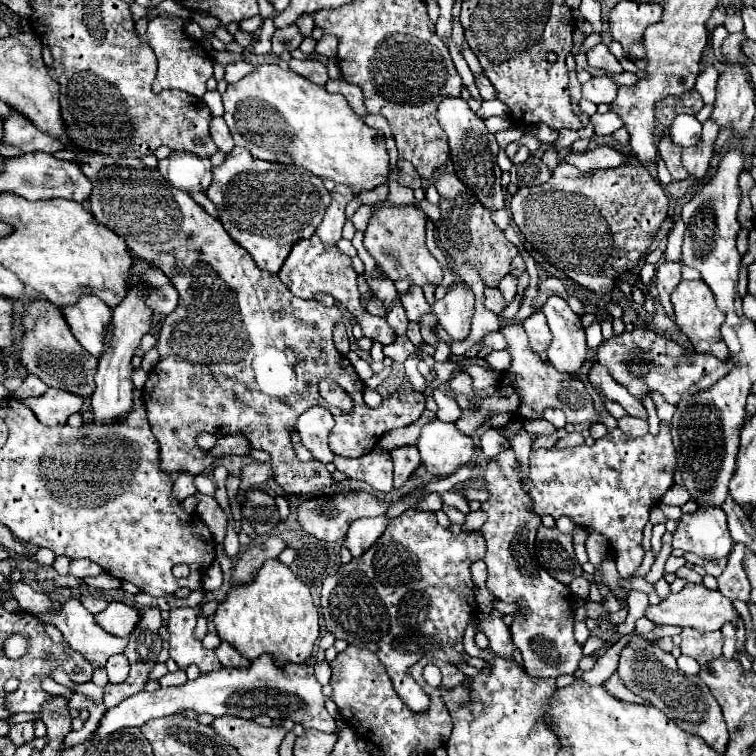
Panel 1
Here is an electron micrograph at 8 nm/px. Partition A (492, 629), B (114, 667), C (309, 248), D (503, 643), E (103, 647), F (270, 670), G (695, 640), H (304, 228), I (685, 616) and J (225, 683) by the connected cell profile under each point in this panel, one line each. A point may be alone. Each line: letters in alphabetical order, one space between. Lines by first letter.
A D
B
C
E
F J
G
H
I

